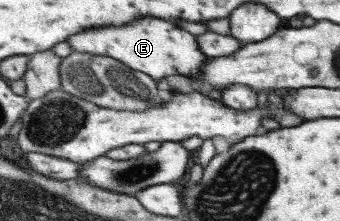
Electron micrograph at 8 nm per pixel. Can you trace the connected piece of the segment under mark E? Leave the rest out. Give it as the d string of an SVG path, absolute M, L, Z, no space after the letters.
M144 17L124 27L88 29L72 37L72 41L68 43L73 47L73 51L114 57L132 69L151 75L155 80L164 79L170 75L197 78L203 74L203 65L208 59L196 35L158 17Z

